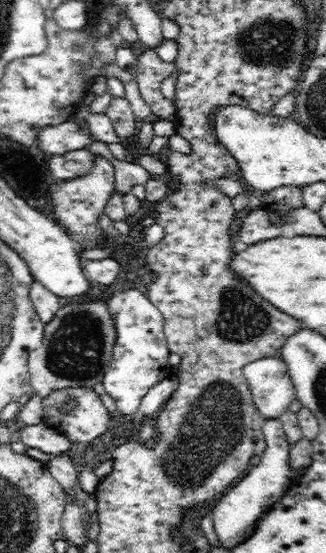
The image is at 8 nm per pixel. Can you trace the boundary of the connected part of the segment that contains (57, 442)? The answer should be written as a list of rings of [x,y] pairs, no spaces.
[[[44,423],[23,428],[21,430],[21,442],[27,448],[39,449],[47,455],[75,454],[79,449],[79,446],[69,442],[65,435],[55,428],[46,427]]]

